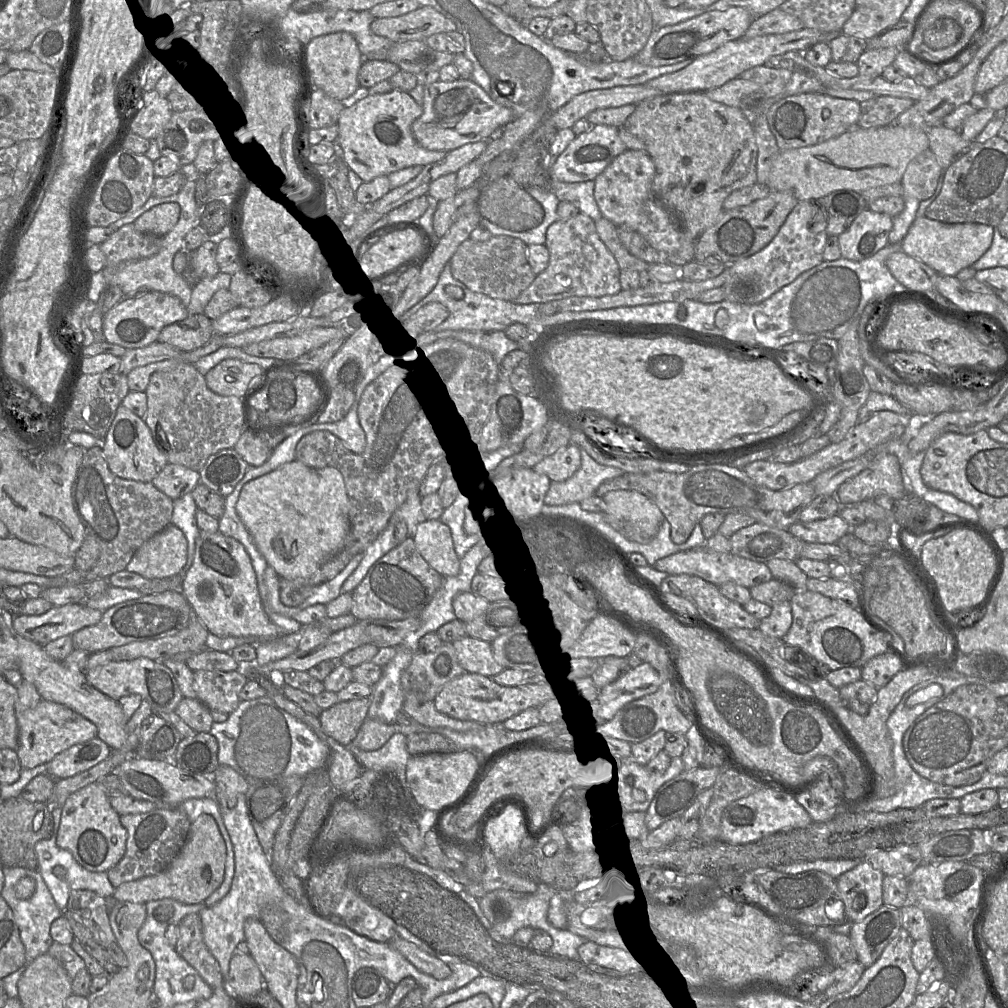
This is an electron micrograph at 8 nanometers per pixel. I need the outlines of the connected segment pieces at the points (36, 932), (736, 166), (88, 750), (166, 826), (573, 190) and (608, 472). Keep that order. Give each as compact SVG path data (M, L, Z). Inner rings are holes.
M3 867L3 875L4 887L1 895L13 912L15 922L19 929L21 941L25 947L24 965L14 973L1 980L4 992L8 998L16 998L18 996L18 980L22 974L38 956L47 953L49 947L54 942L50 935L50 927L54 920L63 915L63 911L56 905L38 870L29 870L21 867ZM23 877L31 877L36 882L35 892L32 897L27 900L18 899L14 891L15 884Z
M683 92L662 94L639 102L635 111L624 123L626 130L640 139L646 146L646 152L652 158L656 174L653 179L653 192L665 206L672 211L682 222L684 227L691 233L693 239L697 239L706 229L711 227L723 213L724 200L735 190L751 186L757 182L757 155L755 133L752 117L746 111L711 100L704 92Z
M99 738L76 744L58 754L47 764L47 773L54 779L67 779L85 772L109 758L111 748Z
M180 807L156 808L147 813L122 815L120 823L127 831L125 854L106 872L114 888L125 882L156 875L166 869L183 848L192 824Z
M551 179L551 191L559 201L574 204L580 213L586 214L594 221L603 217L594 198L595 181L577 183L561 182Z
M580 449L580 454L581 466L569 479L562 482L551 481L544 498L545 505L580 503L594 496L603 482L625 473L619 468L599 464L583 449Z

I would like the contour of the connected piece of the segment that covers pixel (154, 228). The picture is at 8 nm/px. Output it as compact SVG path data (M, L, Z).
M176 202L158 204L134 221L136 230L156 236L165 236L176 225L181 208Z

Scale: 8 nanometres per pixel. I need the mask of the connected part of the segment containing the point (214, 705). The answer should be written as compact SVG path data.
M245 668L223 672L198 670L193 673L193 689L210 711L231 714L239 705L239 694L248 680Z

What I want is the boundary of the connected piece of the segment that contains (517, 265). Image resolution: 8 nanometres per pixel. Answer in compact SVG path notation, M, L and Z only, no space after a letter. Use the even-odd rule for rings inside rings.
M492 236L485 242L471 238L462 242L449 261L453 277L471 291L514 301L536 278L527 259L527 245L511 236Z

